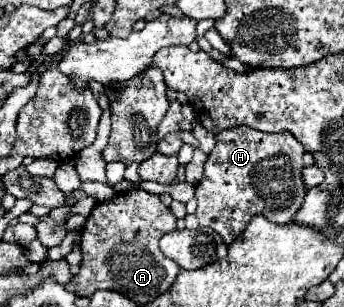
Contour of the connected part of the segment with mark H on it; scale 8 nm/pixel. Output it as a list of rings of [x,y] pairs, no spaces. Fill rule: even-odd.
[[[245,125],[235,127],[231,131],[221,131],[217,135],[213,151],[207,155],[203,179],[195,185],[195,199],[199,203],[195,215],[199,219],[199,225],[211,227],[215,233],[223,237],[225,245],[231,245],[239,237],[239,233],[245,231],[245,227],[255,215],[265,215],[269,221],[275,221],[279,225],[289,223],[301,207],[303,197],[307,193],[305,183],[301,179],[303,155],[305,149],[291,133],[263,133]]]

